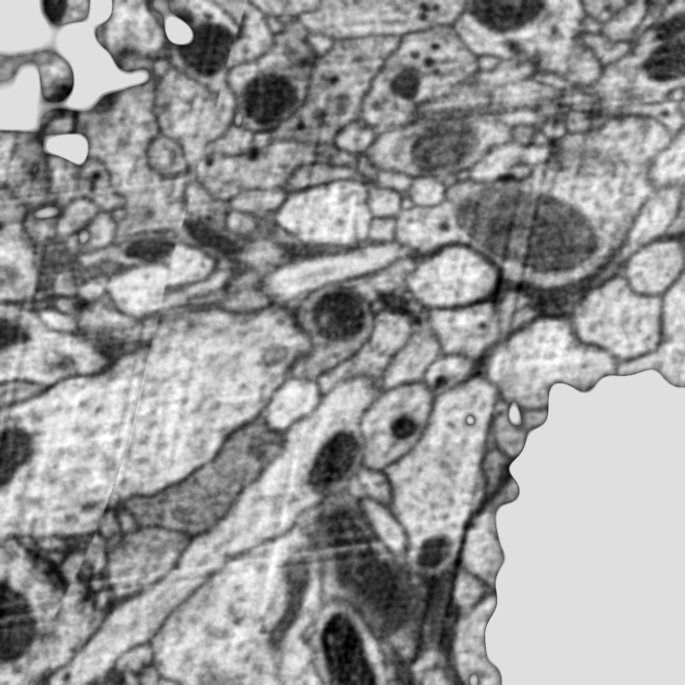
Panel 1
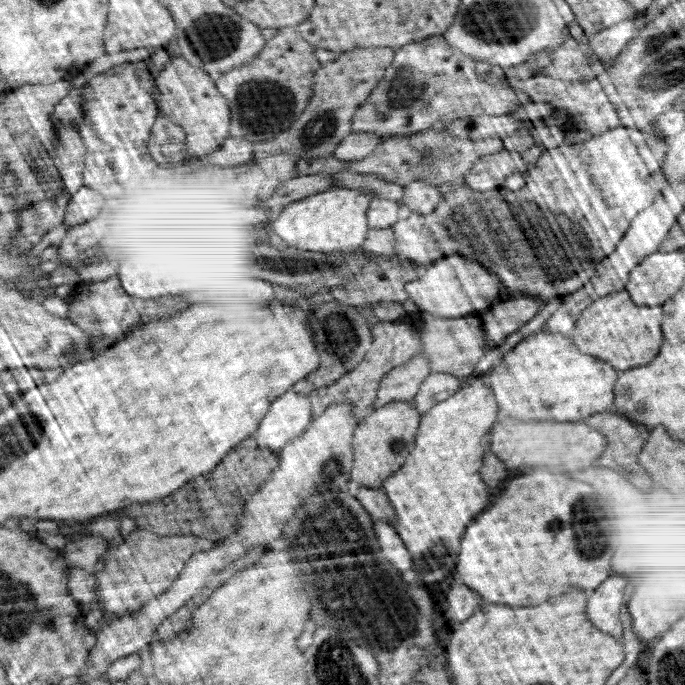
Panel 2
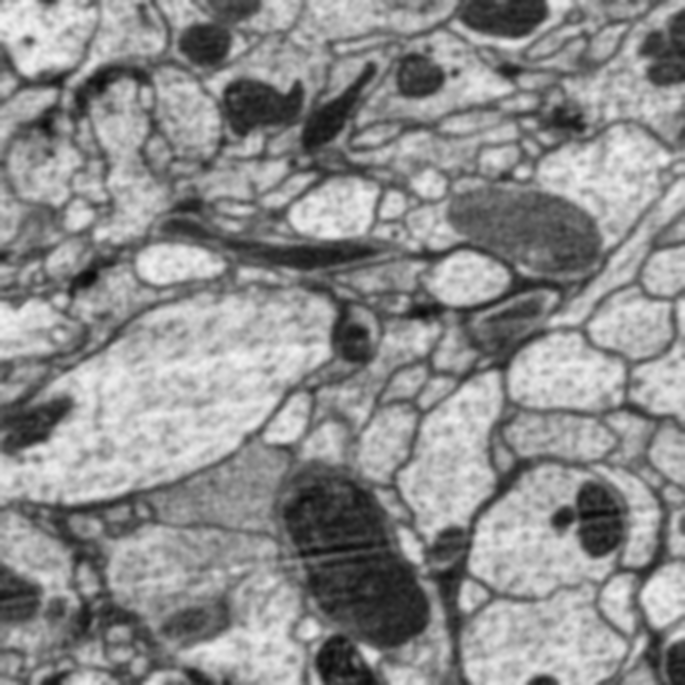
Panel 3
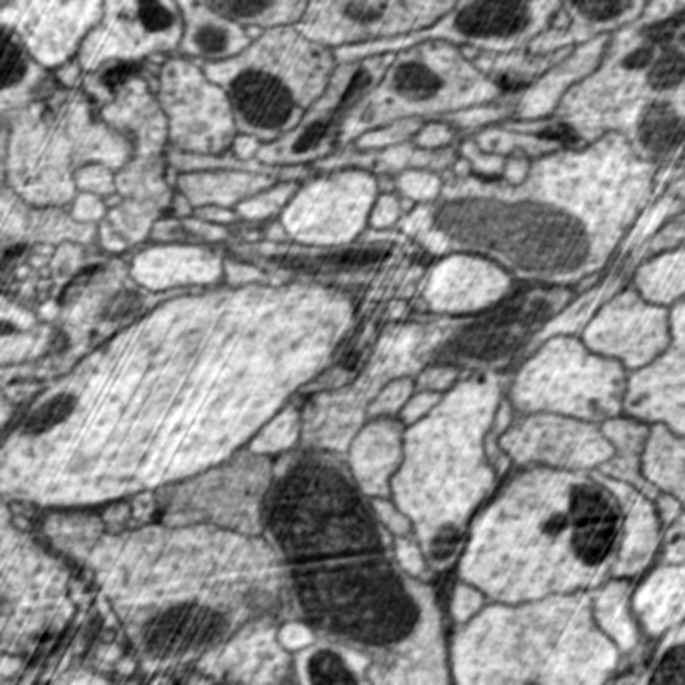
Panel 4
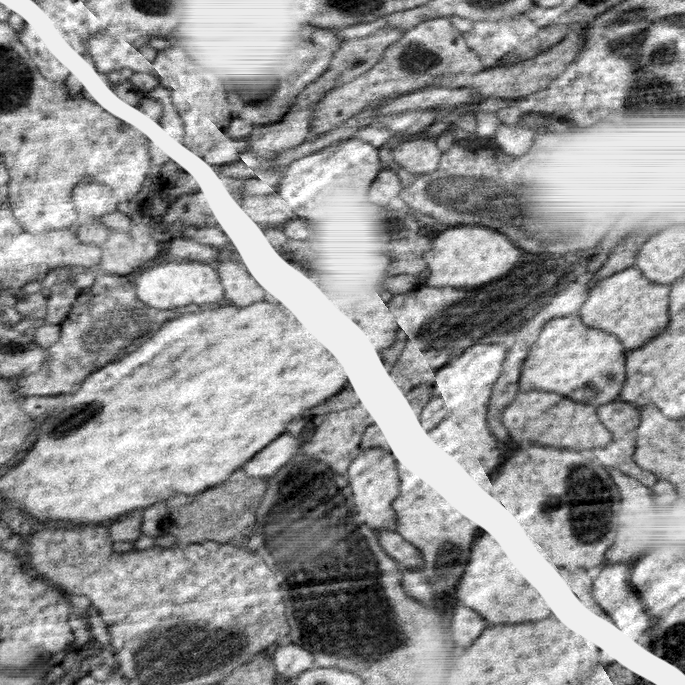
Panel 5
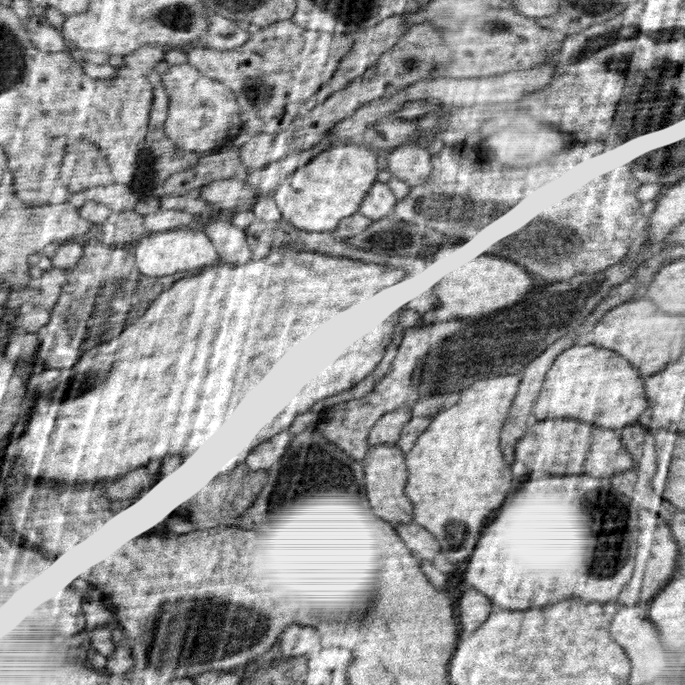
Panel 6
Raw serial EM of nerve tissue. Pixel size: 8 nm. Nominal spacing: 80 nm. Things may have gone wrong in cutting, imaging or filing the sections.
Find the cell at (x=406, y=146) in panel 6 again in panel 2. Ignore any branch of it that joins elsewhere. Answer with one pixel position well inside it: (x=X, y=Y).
(x=419, y=197)

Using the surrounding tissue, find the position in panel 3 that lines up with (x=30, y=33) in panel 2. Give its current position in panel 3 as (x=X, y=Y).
(x=22, y=40)

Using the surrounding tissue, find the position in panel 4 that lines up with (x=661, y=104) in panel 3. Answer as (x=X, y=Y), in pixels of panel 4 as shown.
(x=653, y=111)

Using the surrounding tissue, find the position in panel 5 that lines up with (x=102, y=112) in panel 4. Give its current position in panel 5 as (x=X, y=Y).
(x=107, y=131)

